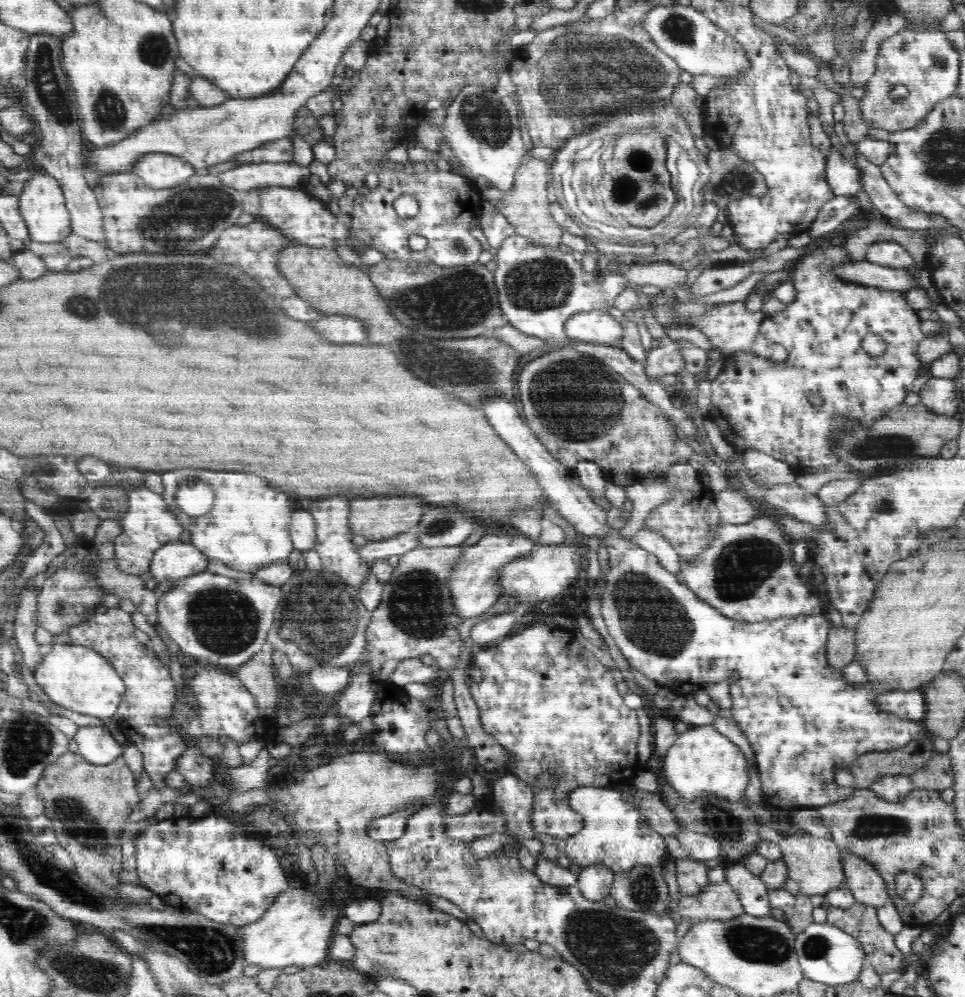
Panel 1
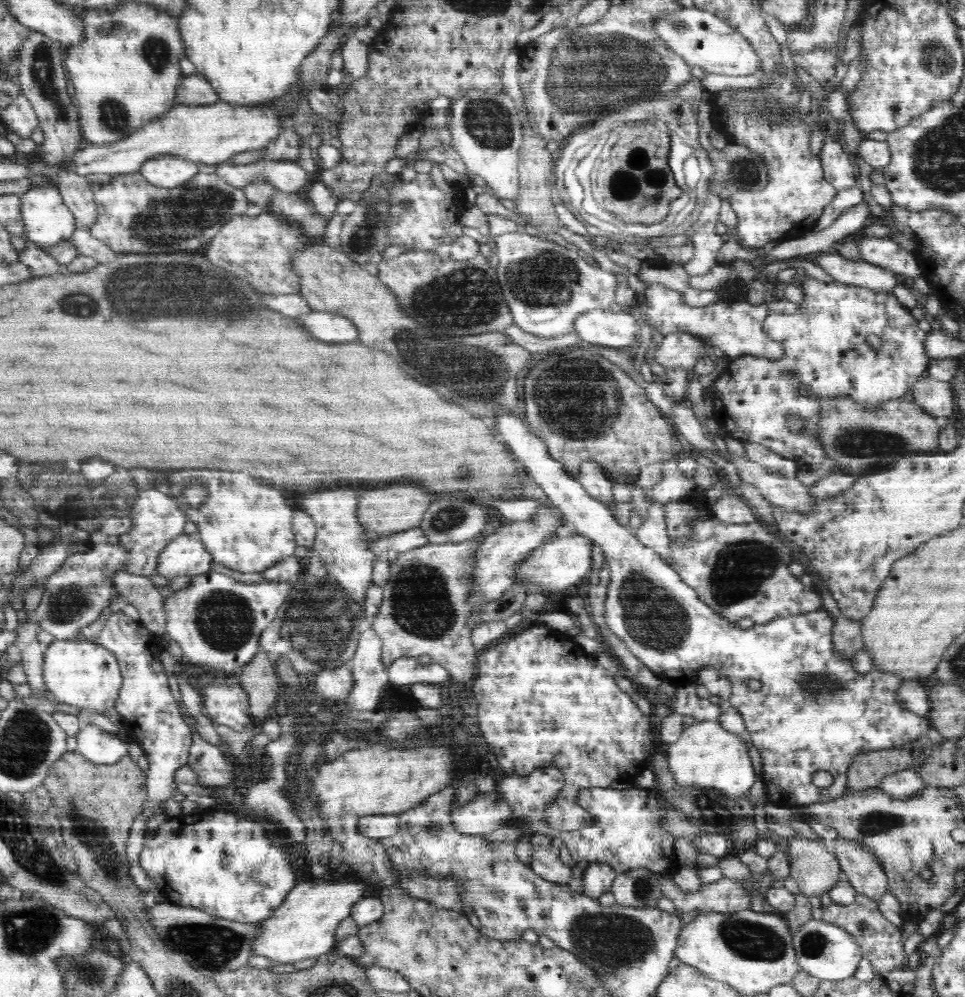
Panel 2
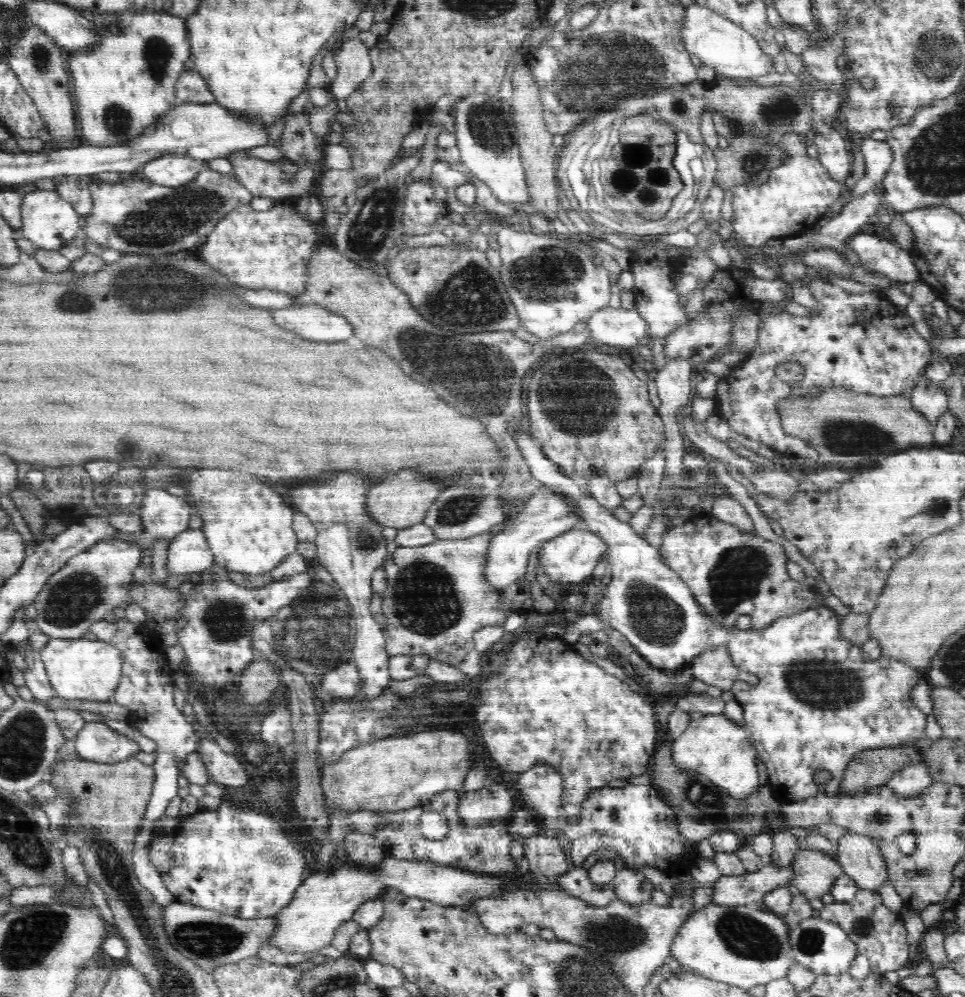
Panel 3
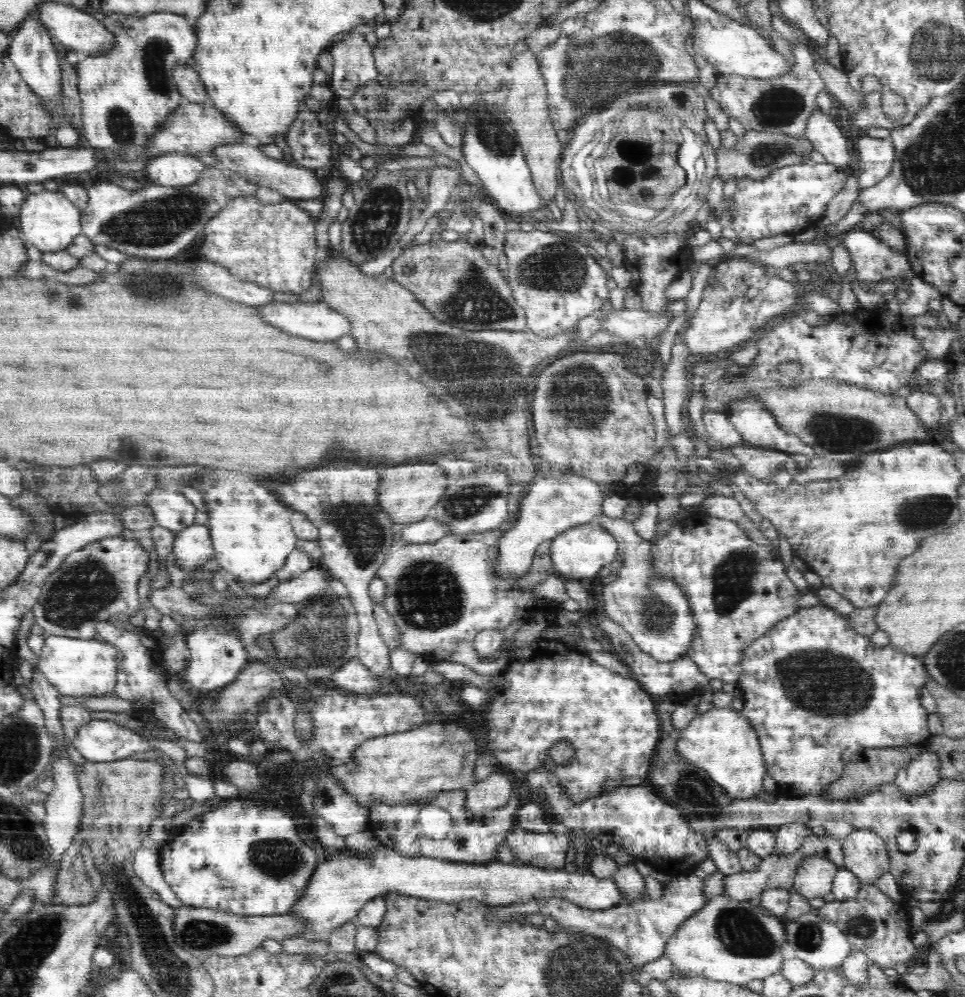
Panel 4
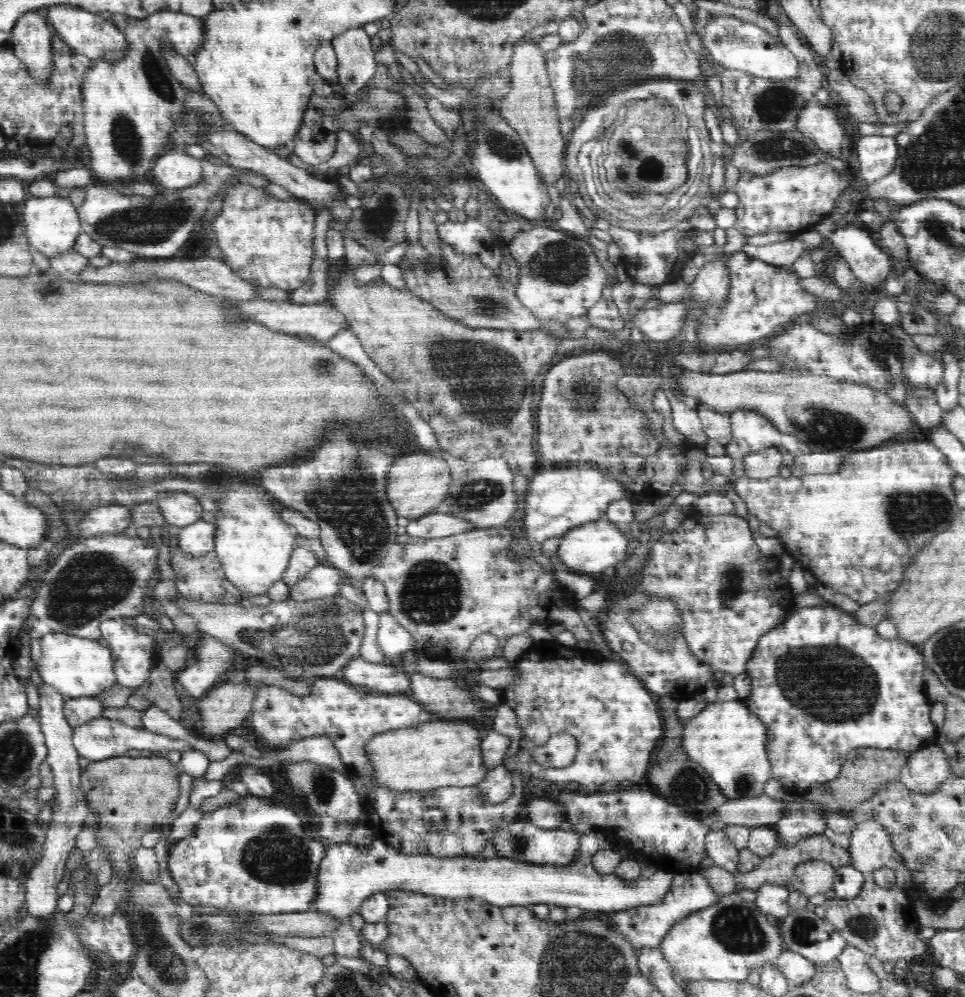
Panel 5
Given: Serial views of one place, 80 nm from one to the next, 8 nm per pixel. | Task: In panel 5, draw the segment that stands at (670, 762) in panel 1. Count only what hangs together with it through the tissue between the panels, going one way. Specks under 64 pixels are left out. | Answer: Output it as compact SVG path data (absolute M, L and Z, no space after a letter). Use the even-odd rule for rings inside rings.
M726 700L726 702L715 702L709 704L696 716L685 722L682 733L682 749L690 758L708 774L710 778L720 787L720 792L730 799L749 799L760 796L766 782L772 779L771 764L766 751L768 738L765 724L754 713L746 708L744 700Z

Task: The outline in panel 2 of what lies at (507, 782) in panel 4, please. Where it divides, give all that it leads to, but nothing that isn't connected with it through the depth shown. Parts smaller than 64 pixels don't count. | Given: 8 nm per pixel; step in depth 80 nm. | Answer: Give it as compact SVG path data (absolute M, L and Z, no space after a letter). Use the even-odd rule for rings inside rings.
M497 790L476 794L466 806L454 806L450 820L460 834L488 834L511 823L511 808Z

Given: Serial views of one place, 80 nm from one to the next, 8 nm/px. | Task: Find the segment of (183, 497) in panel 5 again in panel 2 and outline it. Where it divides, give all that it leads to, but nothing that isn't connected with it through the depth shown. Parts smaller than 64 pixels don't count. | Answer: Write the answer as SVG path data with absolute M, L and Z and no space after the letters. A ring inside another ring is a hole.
M146 489L139 491L134 497L131 513L131 527L126 534L119 535L119 545L127 552L128 560L125 571L141 577L157 574L157 558L159 552L170 542L184 532L186 515L178 508L177 501L158 490Z

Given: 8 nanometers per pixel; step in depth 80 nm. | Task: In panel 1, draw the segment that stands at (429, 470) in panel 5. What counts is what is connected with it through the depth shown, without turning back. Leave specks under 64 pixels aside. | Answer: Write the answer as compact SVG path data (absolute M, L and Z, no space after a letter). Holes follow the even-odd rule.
M376 496L376 498L354 498L350 504L349 529L352 534L364 536L368 540L384 540L398 534L409 532L424 514L424 504L412 496Z

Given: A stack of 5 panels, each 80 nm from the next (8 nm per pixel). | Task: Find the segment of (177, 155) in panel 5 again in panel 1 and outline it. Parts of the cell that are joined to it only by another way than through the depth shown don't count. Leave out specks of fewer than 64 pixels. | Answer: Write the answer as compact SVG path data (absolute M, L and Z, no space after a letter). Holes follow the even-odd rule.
M162 153L143 156L131 172L152 189L177 187L195 175L194 167L182 158Z

